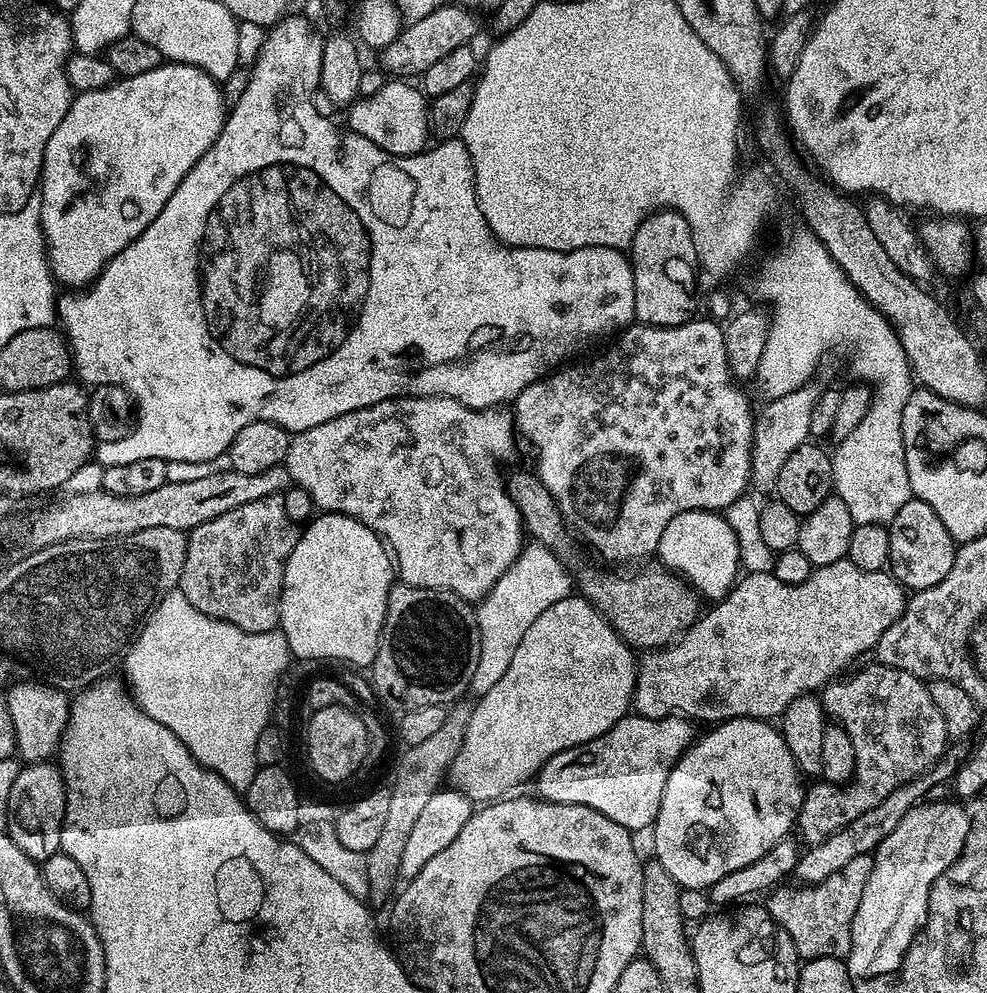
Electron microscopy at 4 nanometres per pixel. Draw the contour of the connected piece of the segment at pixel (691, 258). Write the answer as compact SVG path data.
M671 210L651 212L638 226L630 249L634 274L634 314L641 324L669 328L693 319L698 261L690 226Z

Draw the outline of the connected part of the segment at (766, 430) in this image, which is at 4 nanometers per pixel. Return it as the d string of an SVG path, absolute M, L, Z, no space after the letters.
M805 386L794 390L793 392L784 392L782 398L777 400L769 400L763 406L764 409L759 409L758 415L755 417L756 430L752 435L752 479L751 483L756 484L760 488L775 489L776 479L779 472L782 471L782 465L786 463L786 458L790 458L790 454L794 454L794 450L798 450L798 446L806 443L810 436L810 414L812 407L819 399L821 389L819 387Z

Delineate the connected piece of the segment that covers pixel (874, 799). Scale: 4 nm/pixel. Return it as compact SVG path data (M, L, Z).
M872 662L869 668L847 676L831 681L823 689L822 699L825 713L842 725L850 736L851 745L854 746L856 775L853 776L851 784L841 786L816 782L820 784L814 785L813 788L811 785L805 791L800 816L796 819L796 828L798 833L800 832L799 839L804 839L803 843L808 846L826 842L831 836L838 834L838 830L850 826L854 818L862 818L862 814L874 810L880 802L890 798L894 790L898 790L900 786L916 776L921 776L937 764L950 747L946 722L942 722L942 713L939 712L938 706L934 706L927 683L920 677L879 662Z

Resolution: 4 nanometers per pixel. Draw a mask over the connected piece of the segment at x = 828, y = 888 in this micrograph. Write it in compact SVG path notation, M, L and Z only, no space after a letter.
M859 856L849 862L843 872L832 874L818 884L805 884L796 888L780 886L767 893L766 907L772 920L794 942L796 952L801 961L817 960L818 958L834 958L844 960L850 954L852 941L852 923L858 914L858 902L862 902L862 890L870 879L872 856Z

